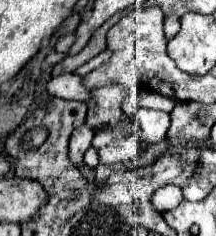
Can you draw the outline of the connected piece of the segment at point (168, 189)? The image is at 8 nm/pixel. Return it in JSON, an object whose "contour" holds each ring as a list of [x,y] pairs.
{"contour":[[[165,185],[161,189],[155,191],[153,195],[153,205],[159,211],[169,211],[173,207],[177,207],[183,201],[183,193],[179,185]]]}

